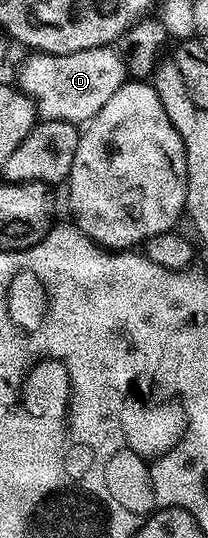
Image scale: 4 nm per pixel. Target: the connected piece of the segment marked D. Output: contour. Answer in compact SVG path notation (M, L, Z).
M103 45L86 51L74 51L66 55L32 51L27 54L20 69L19 88L35 102L39 116L45 121L71 121L87 123L102 103L118 91L126 80L124 59L115 48Z

